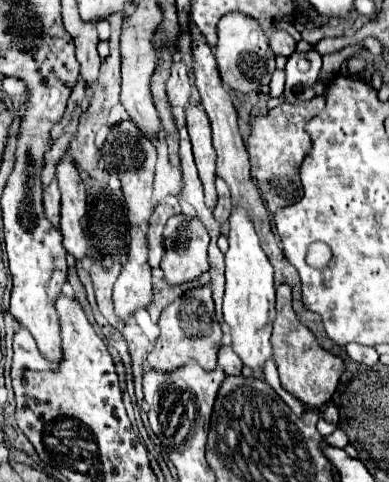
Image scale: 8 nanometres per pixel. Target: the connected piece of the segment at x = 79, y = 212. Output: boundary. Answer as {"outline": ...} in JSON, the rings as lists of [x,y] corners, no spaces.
{"outline":[[[69,154],[57,164],[57,180],[61,188],[61,234],[65,250],[75,258],[87,258],[87,238],[85,238],[85,214],[87,214],[87,194],[81,176]]]}

